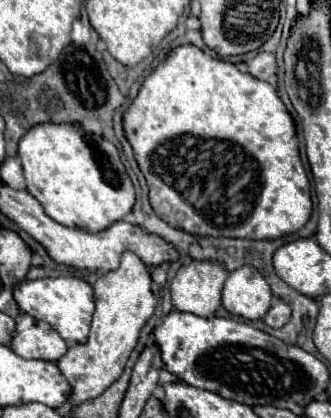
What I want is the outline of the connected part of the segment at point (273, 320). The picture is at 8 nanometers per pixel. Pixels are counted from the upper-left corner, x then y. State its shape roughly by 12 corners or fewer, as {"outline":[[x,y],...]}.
{"outline":[[279,299],[263,321],[269,327],[283,327],[291,317],[291,307]]}

